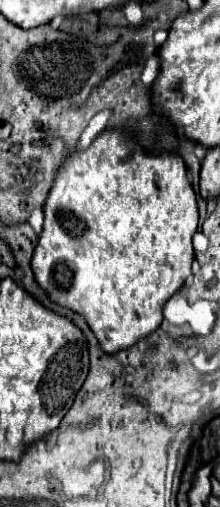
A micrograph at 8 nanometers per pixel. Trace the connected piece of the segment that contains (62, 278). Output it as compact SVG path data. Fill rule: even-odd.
M105 130L87 150L73 152L63 162L43 212L45 224L31 270L49 300L81 314L109 356L131 348L157 330L163 322L165 302L185 284L195 260L191 236L197 230L199 214L185 162L175 154L149 156L125 132Z

